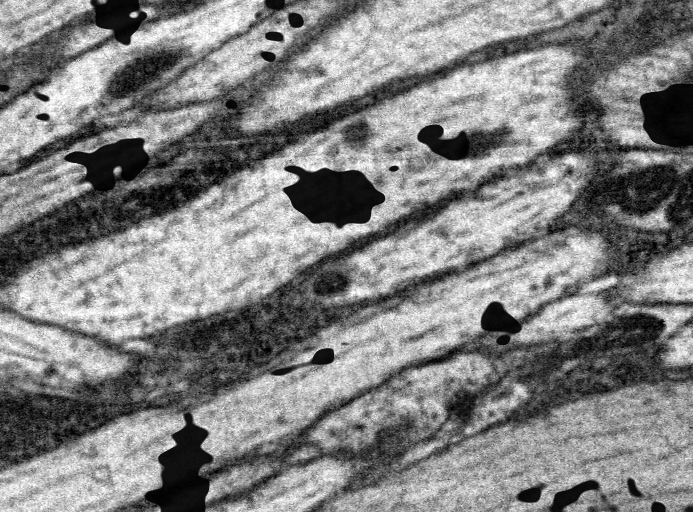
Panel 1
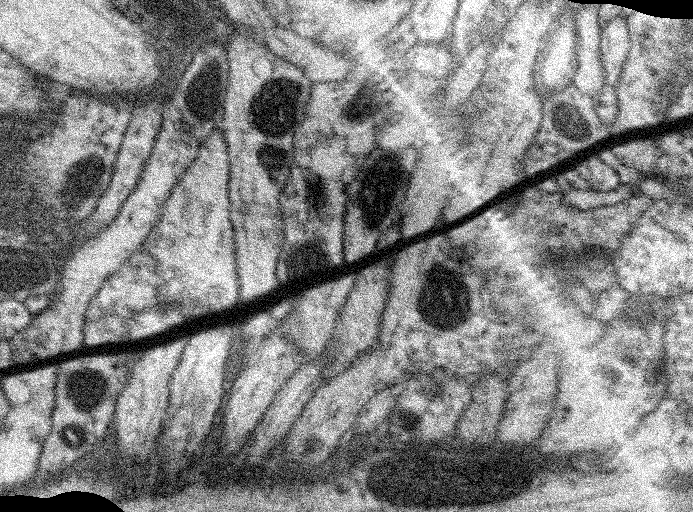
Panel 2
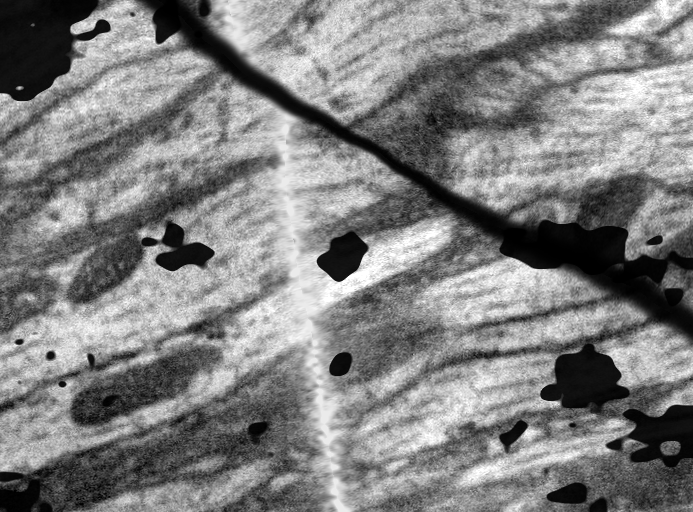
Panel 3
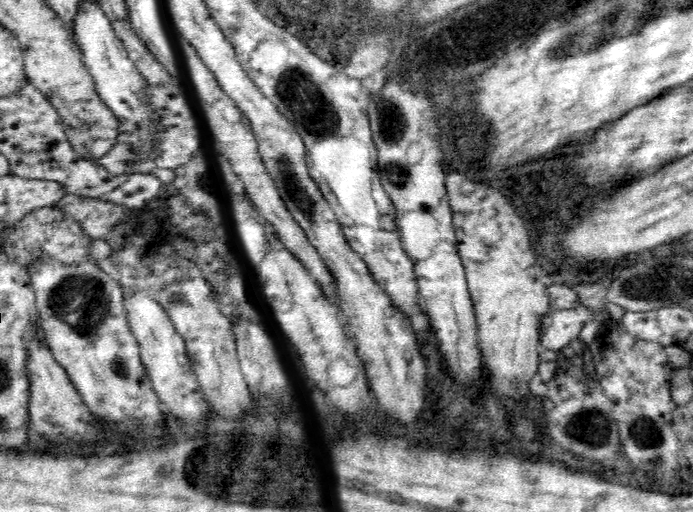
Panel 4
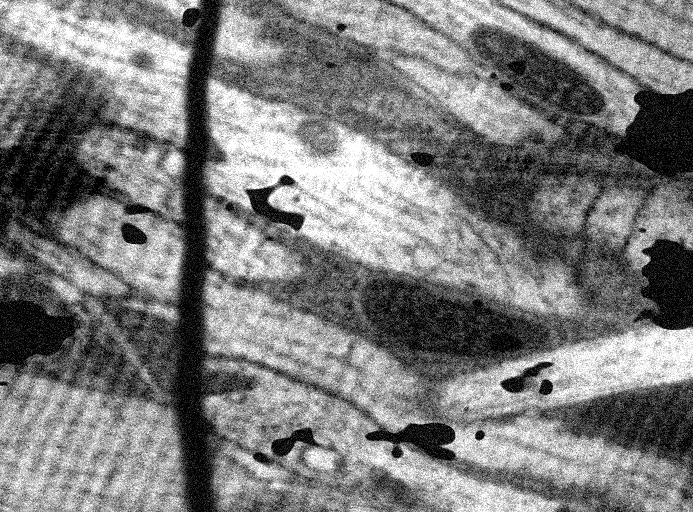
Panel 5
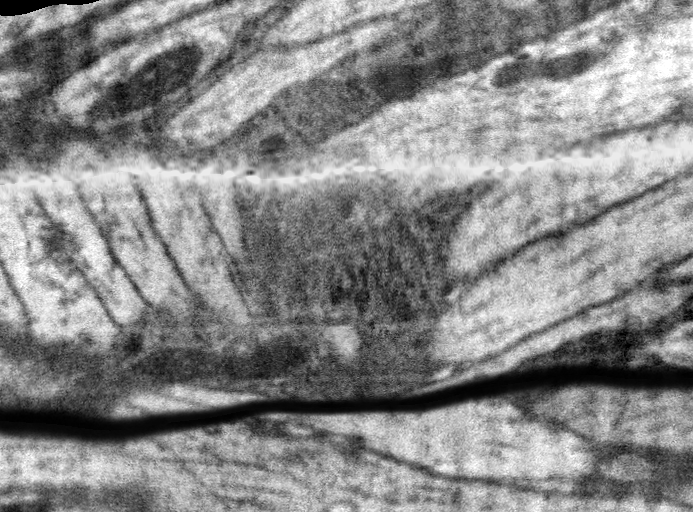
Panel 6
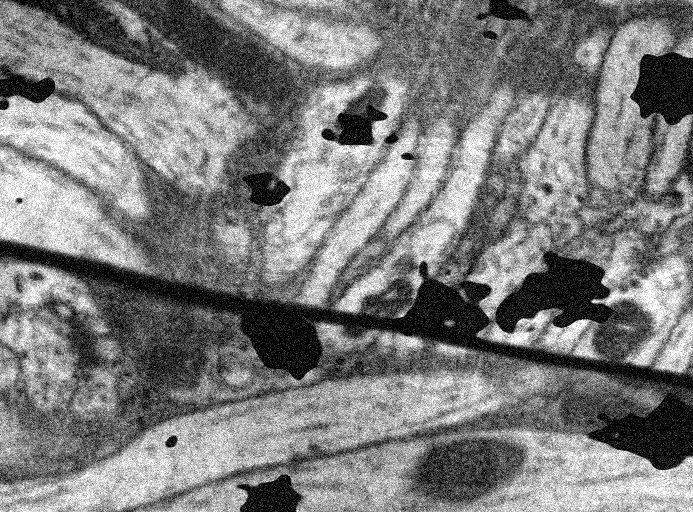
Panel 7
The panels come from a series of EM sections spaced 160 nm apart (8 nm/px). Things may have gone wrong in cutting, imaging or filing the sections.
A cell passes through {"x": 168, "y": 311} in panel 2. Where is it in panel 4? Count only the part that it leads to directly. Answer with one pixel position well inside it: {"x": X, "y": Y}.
{"x": 558, "y": 328}

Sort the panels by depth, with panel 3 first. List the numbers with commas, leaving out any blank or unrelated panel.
3, 1, 5, 6, 7, 4, 2

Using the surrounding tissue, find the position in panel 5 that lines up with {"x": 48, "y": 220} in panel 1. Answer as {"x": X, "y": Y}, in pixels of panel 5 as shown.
{"x": 632, "y": 216}

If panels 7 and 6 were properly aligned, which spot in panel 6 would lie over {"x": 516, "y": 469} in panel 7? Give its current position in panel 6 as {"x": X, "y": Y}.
{"x": 182, "y": 453}

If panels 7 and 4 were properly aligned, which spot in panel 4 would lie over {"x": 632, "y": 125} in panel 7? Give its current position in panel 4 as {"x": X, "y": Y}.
{"x": 73, "y": 107}

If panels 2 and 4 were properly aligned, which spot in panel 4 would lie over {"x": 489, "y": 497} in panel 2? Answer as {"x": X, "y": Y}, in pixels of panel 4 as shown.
{"x": 228, "y": 495}

